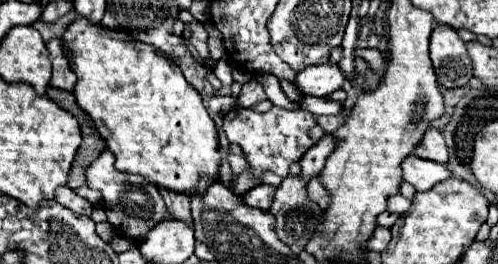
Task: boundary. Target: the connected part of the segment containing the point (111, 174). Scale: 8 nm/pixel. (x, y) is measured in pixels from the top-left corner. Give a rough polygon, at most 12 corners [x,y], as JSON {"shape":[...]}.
{"shape":[[105,149],[87,167],[107,221],[141,243],[171,219],[159,189],[113,169]]}

